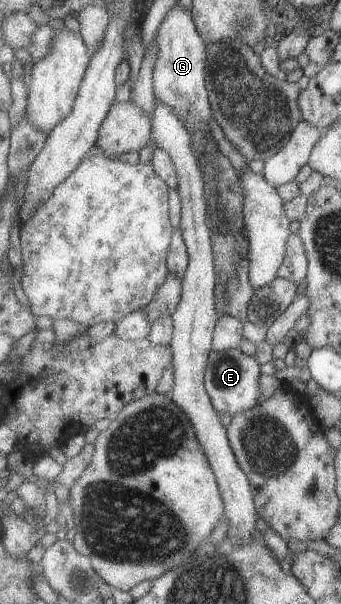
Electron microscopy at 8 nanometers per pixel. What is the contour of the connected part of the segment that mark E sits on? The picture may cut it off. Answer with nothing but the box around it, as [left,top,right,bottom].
[205,347,262,419]

